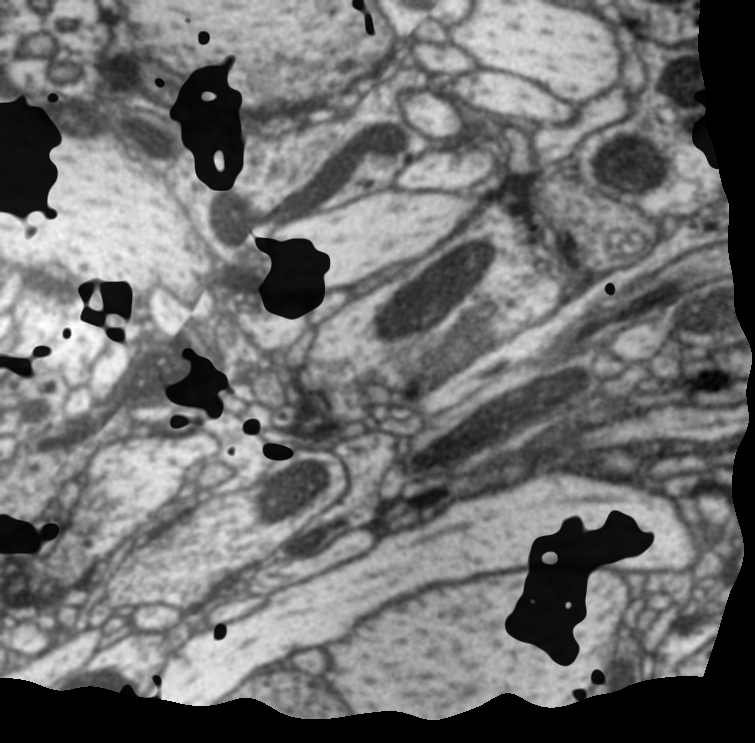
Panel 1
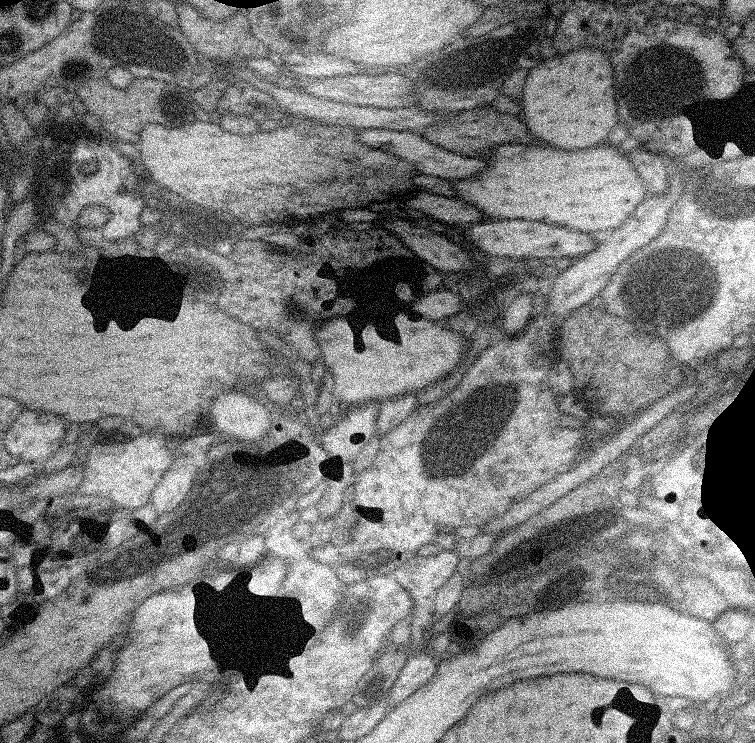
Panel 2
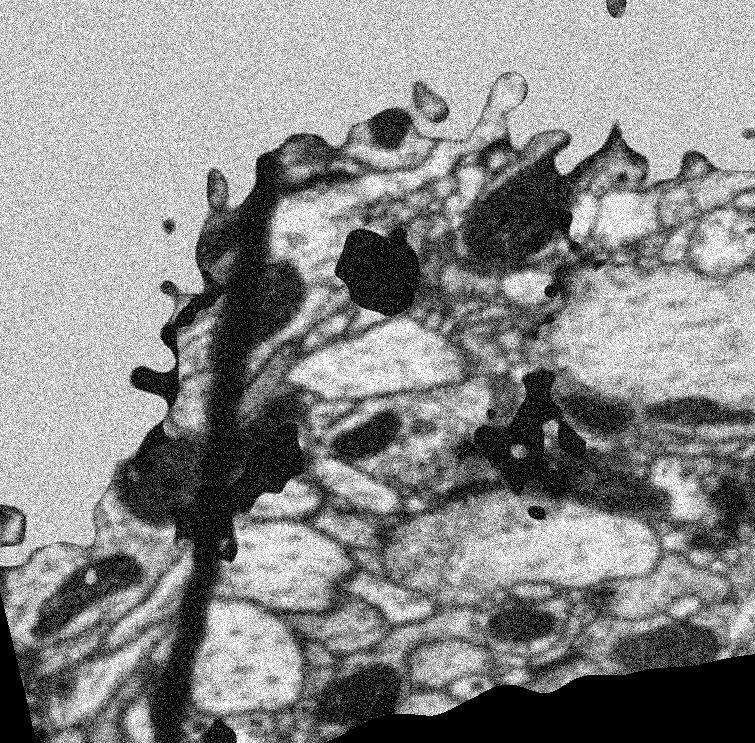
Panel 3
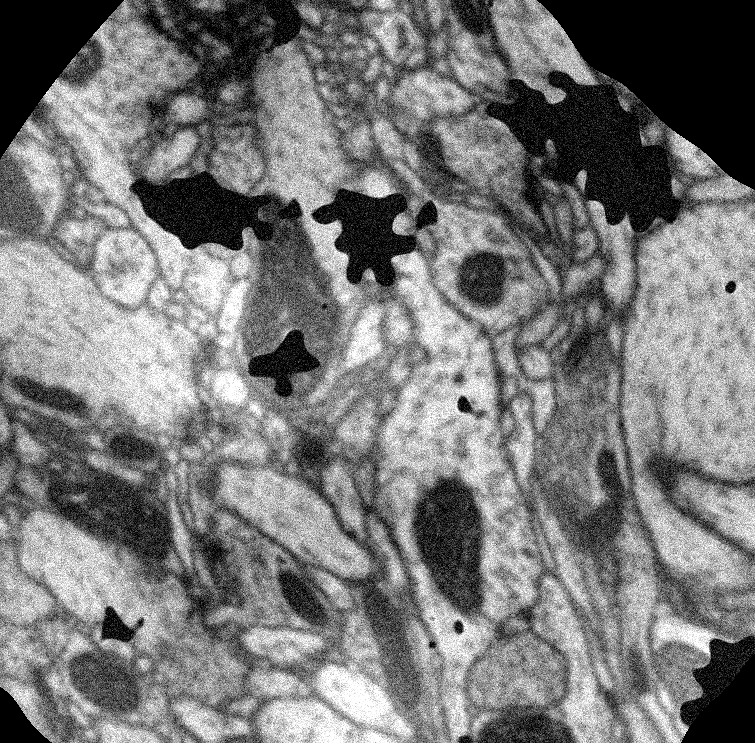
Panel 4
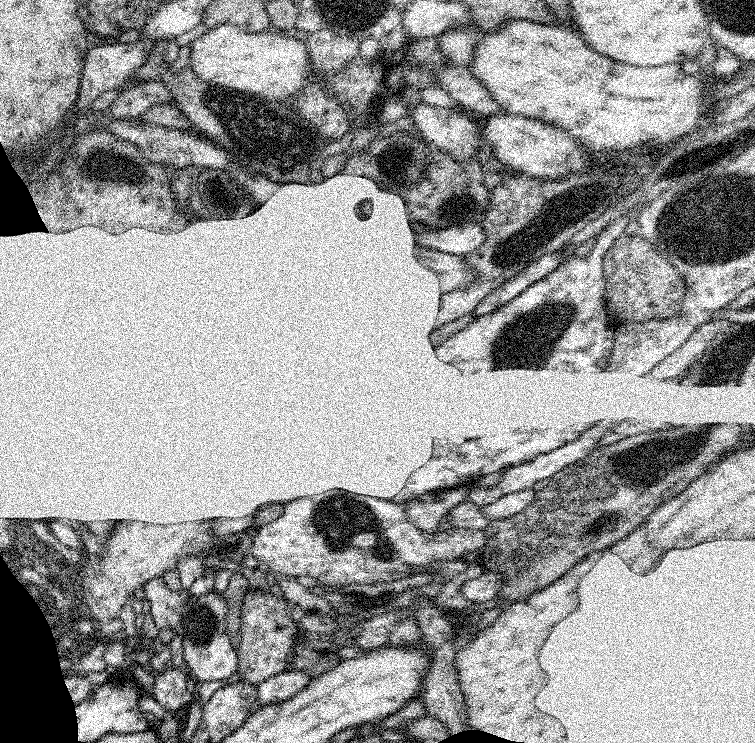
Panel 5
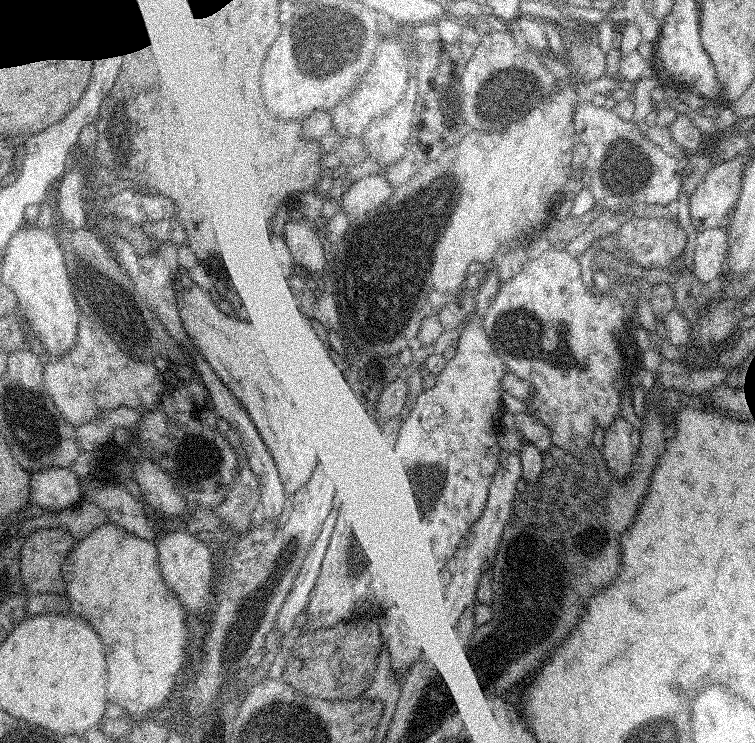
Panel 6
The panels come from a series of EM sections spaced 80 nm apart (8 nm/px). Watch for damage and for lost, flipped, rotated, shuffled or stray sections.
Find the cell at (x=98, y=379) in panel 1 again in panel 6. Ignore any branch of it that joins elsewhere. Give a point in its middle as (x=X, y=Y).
(x=362, y=196)

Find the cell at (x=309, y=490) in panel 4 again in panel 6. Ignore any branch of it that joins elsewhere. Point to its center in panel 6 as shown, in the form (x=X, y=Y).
(x=253, y=365)

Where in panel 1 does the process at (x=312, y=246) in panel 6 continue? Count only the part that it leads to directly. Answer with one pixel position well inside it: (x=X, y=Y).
(x=173, y=317)

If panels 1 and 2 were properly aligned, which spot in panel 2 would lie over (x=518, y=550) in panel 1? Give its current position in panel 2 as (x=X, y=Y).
(x=557, y=659)

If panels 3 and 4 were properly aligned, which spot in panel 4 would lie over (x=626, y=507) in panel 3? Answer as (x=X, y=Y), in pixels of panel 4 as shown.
(x=79, y=516)

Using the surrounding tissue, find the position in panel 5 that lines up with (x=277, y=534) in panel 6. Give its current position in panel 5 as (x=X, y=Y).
(x=489, y=241)

